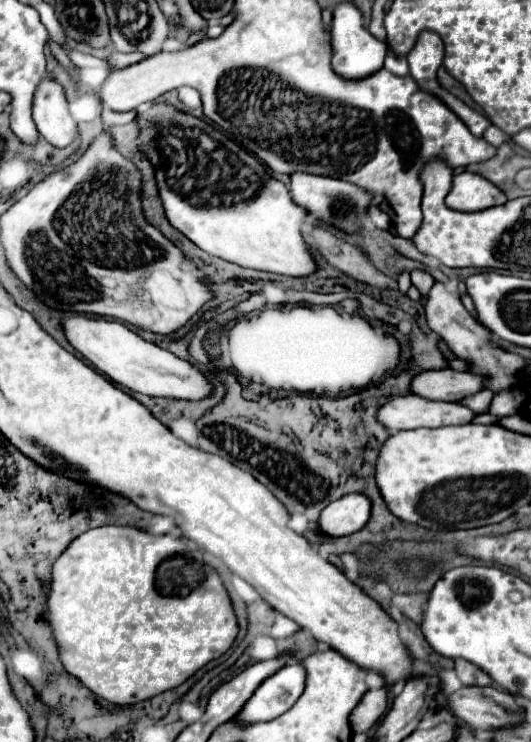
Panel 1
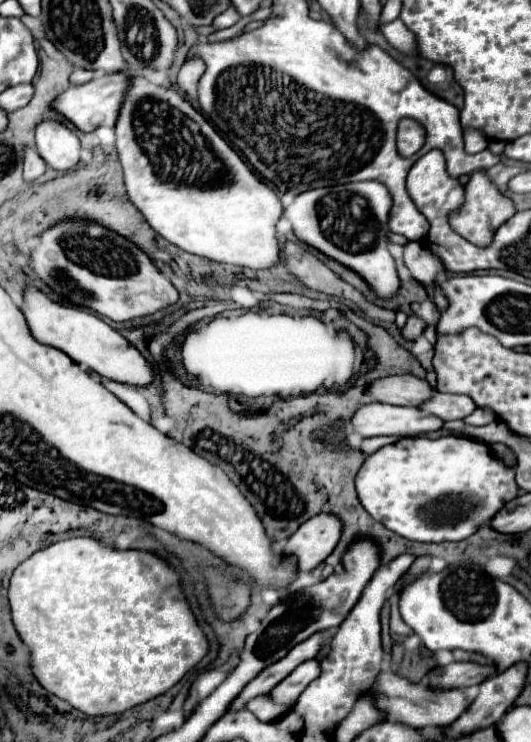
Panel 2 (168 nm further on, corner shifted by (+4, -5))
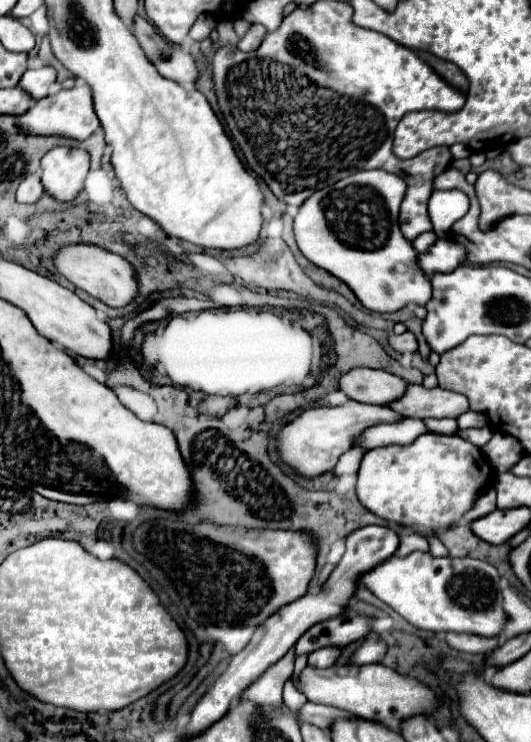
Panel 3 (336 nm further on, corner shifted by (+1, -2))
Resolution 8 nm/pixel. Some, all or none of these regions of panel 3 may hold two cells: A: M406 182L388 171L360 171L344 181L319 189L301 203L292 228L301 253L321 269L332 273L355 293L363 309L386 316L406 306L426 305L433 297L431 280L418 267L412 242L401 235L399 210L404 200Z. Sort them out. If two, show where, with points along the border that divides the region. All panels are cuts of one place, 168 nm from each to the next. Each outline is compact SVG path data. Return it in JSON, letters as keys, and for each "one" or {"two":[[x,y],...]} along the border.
{"A":"one"}

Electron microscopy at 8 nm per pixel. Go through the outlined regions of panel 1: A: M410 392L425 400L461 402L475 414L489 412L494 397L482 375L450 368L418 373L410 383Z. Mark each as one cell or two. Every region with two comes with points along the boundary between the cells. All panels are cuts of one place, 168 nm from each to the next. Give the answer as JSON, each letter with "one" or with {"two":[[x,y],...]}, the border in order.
{"A":{"two":[[486,389],[484,388],[465,396],[459,401]]}}

